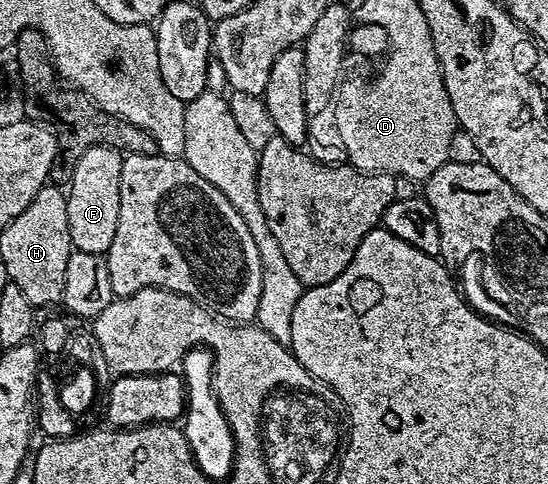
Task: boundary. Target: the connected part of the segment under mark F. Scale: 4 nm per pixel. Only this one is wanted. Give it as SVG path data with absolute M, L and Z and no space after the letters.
M112 146L88 148L73 163L74 175L70 178L70 190L66 194L68 208L68 228L70 229L70 245L74 250L89 254L105 255L112 244L112 236L116 236L116 220L120 220L120 172L123 155Z

